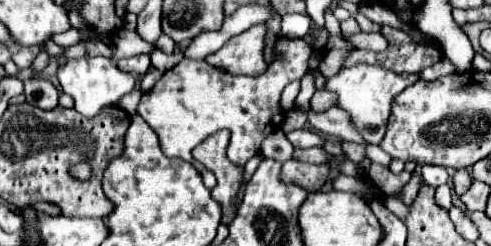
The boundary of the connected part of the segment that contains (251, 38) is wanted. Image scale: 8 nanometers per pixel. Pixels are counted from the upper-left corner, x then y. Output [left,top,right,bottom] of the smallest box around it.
[206,25,266,75]

